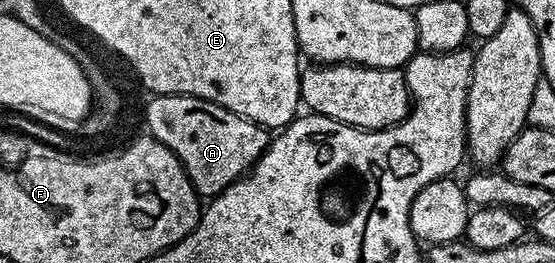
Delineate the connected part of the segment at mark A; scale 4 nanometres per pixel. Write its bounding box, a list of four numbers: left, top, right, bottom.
[145,96,271,198]

